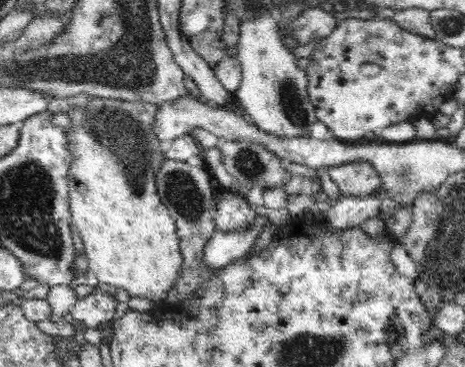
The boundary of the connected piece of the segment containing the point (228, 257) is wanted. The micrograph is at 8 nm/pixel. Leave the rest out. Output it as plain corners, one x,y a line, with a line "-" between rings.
256,215
251,227
233,232
215,230
205,244
202,265
211,271
224,268
229,262
242,258
252,249
263,227
270,224
267,216

